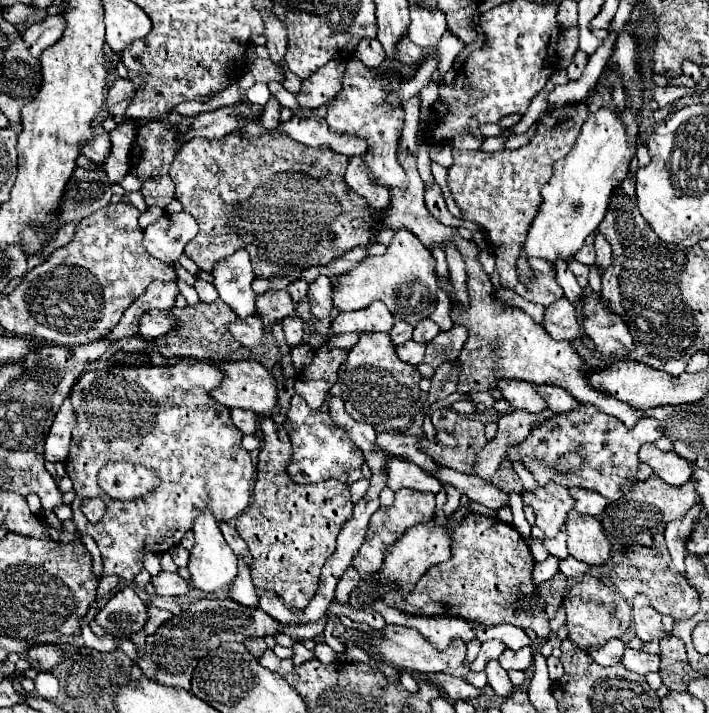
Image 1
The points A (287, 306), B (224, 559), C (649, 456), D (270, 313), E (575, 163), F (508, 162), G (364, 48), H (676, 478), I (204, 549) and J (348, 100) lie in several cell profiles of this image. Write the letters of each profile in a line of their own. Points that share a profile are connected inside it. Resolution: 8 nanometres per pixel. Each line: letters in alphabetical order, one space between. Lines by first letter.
A D
B I
C H
E
F
G
J

